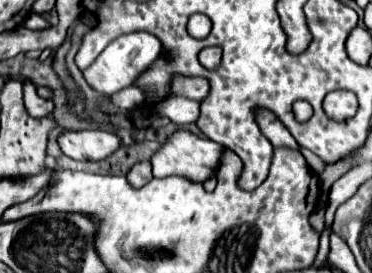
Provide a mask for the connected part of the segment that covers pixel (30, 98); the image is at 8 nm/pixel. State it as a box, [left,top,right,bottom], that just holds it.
[23,80,54,118]

